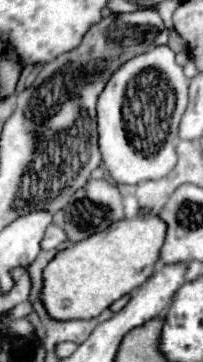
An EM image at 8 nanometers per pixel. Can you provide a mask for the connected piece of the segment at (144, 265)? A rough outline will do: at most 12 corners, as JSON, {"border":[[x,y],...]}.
{"border":[[159,216],[119,220],[59,250],[39,298],[87,320],[159,260]]}

